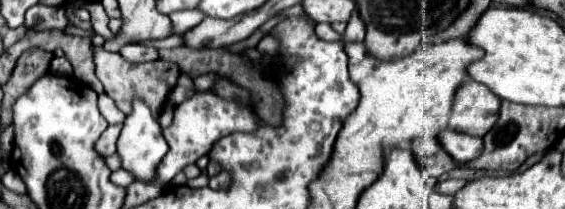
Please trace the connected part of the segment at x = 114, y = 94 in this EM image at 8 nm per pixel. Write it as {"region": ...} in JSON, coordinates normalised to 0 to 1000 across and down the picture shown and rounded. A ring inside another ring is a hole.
{"region":[[[165,225],[161,244],[165,244],[165,282],[168,282],[168,340],[172,340],[175,388],[186,416],[186,445],[196,474],[204,474],[207,512],[218,541],[228,541],[228,502],[232,502],[235,464],[250,464],[271,522],[271,541],[278,541],[278,560],[281,560],[285,502],[292,493],[292,474],[299,464],[303,426],[310,416],[310,397],[320,359],[320,330],[313,301],[288,292],[288,282],[260,292],[260,301],[228,301],[225,282],[218,282],[214,254],[193,254],[182,225]],[[310,349],[313,349],[313,368],[310,368]]]}

